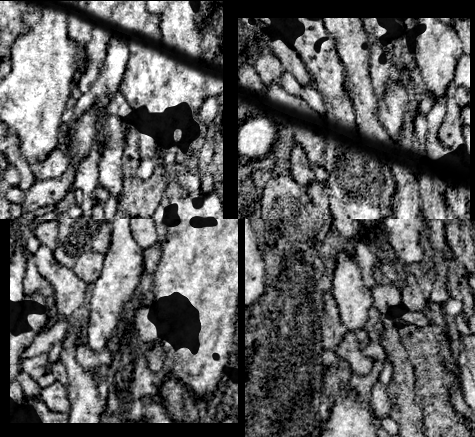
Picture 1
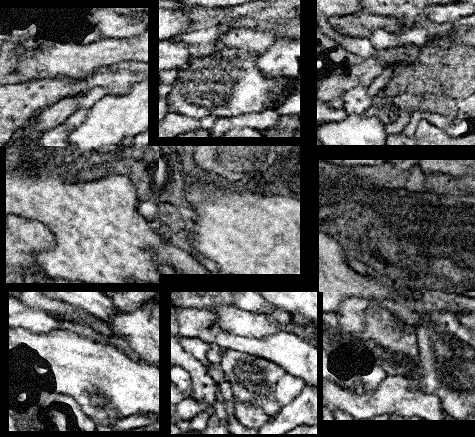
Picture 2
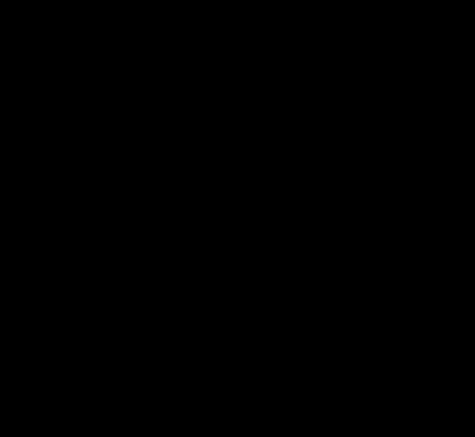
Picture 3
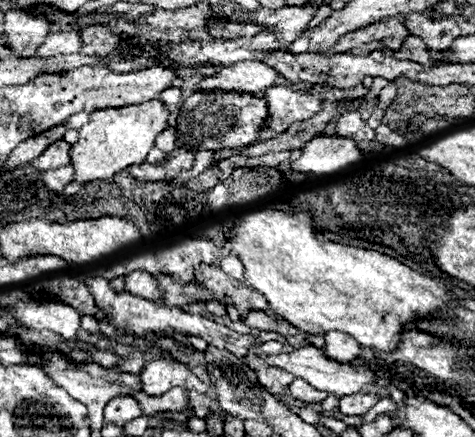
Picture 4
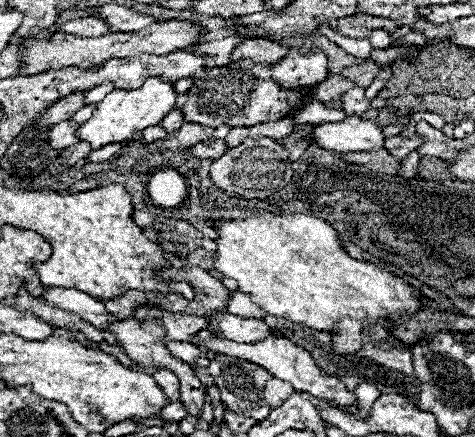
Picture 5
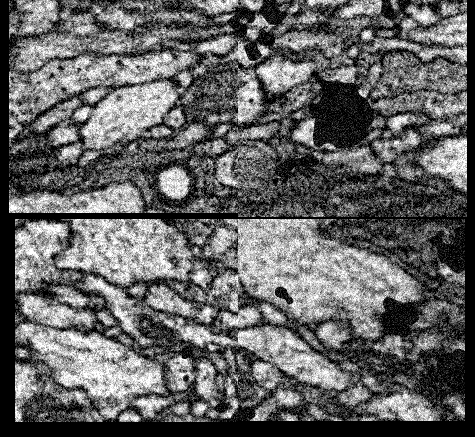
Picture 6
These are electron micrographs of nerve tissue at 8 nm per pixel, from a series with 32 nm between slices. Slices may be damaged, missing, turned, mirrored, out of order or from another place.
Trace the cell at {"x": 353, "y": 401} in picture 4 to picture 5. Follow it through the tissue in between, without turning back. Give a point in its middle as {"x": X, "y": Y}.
{"x": 367, "y": 393}

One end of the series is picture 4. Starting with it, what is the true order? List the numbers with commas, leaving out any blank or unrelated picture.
4, 6, 1, 5, 2

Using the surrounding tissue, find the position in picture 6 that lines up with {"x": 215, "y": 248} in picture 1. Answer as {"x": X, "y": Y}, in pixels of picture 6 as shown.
{"x": 276, "y": 249}

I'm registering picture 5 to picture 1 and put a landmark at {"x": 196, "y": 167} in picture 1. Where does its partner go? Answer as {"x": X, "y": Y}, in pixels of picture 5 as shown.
{"x": 195, "y": 241}

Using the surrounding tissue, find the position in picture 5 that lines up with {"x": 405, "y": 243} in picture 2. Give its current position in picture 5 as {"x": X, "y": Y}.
{"x": 403, "y": 229}

